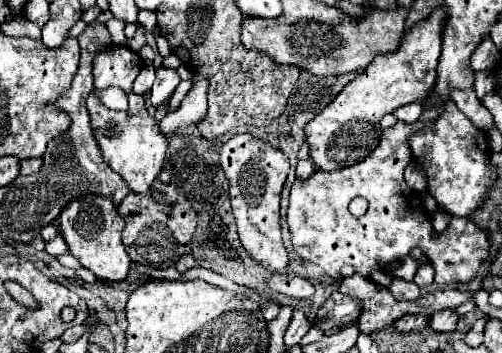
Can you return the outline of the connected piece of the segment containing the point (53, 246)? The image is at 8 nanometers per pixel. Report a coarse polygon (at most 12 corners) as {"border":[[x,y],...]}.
{"border":[[59,223],[57,227],[57,237],[45,243],[45,251],[57,257],[61,253],[69,253],[67,243],[63,241]]}

